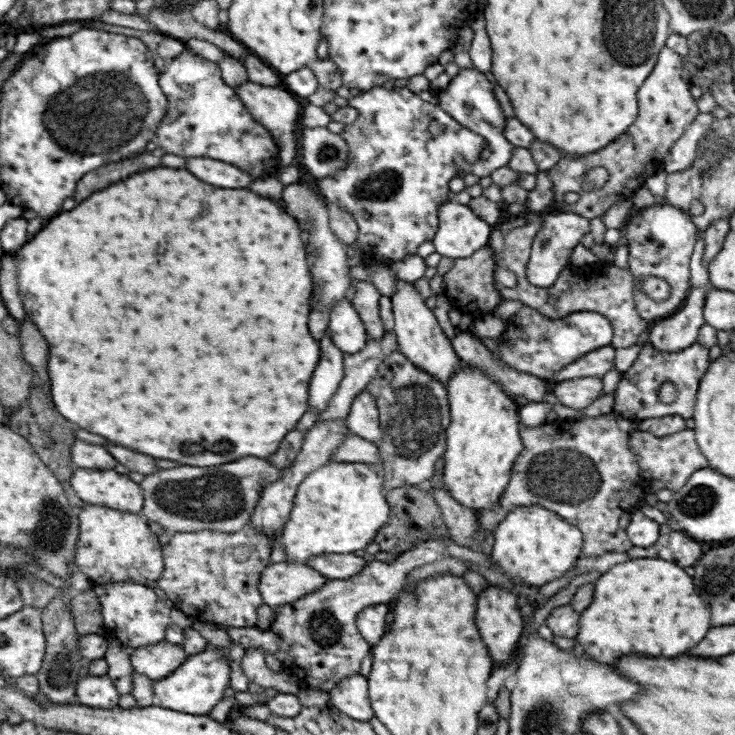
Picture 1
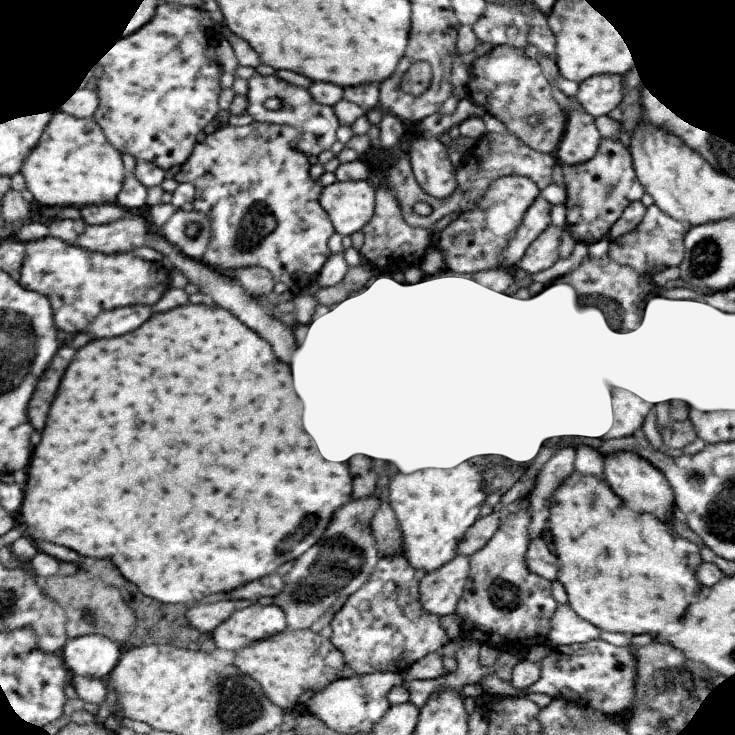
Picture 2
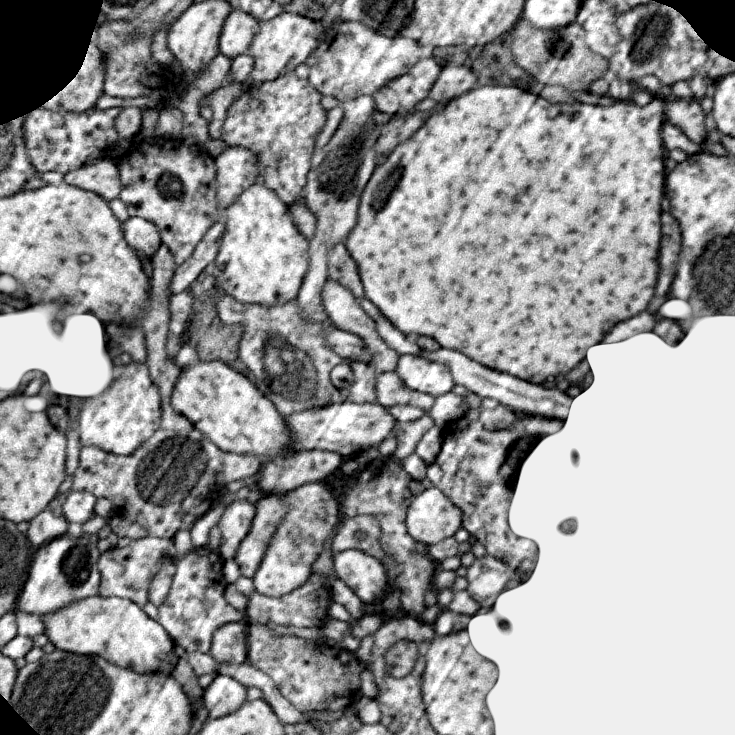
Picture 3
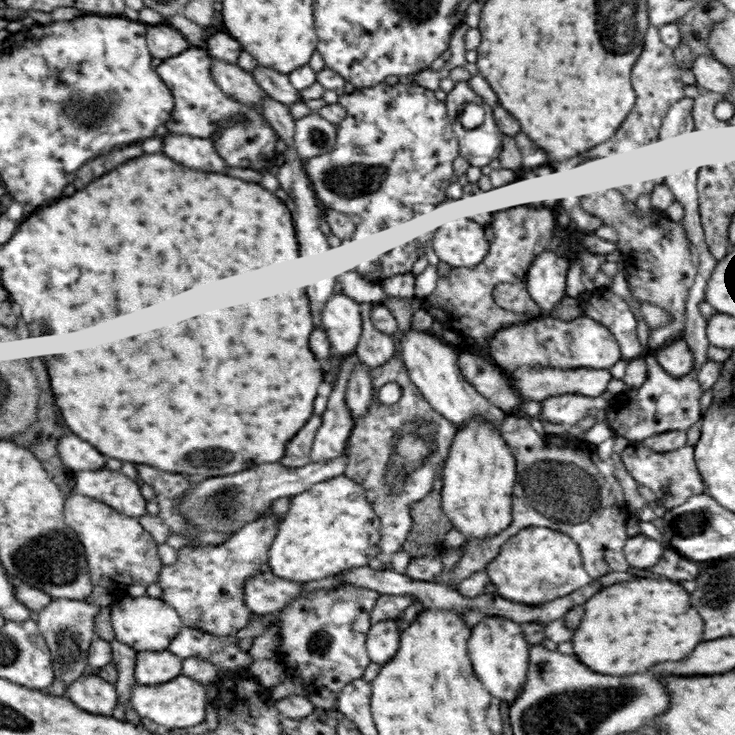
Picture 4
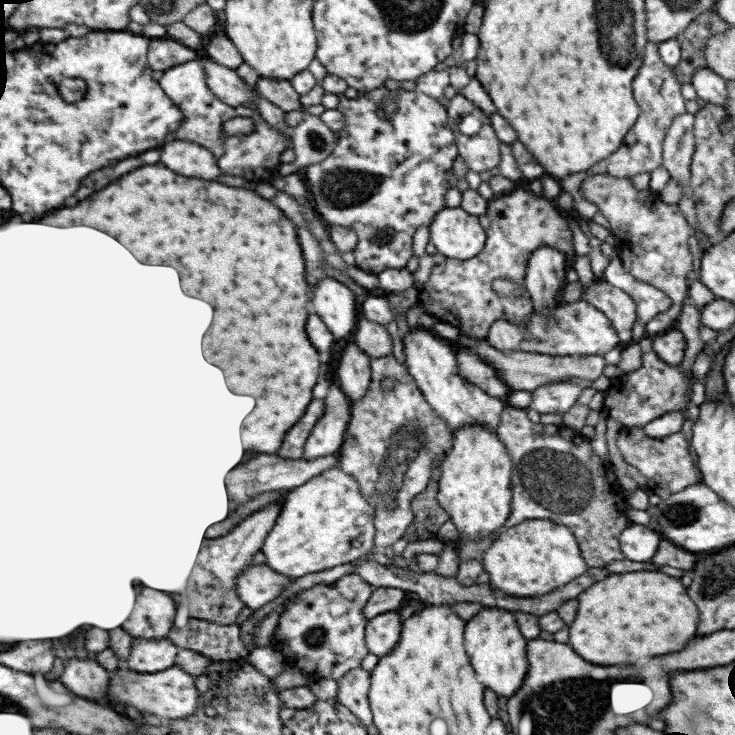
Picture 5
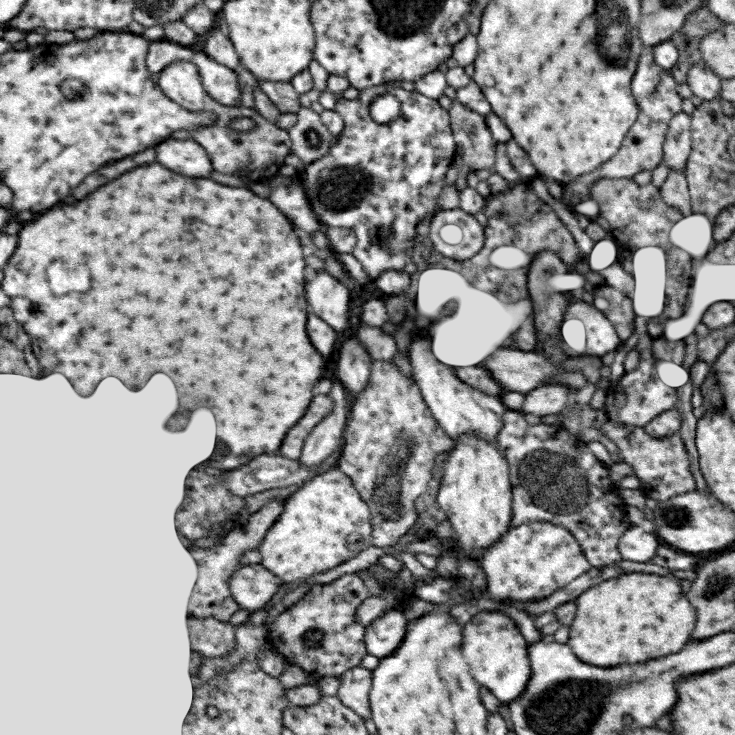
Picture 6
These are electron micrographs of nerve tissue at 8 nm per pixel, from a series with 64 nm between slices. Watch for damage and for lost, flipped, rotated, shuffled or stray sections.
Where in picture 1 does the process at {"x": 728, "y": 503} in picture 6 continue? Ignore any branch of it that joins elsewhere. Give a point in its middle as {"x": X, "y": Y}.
{"x": 727, "y": 429}

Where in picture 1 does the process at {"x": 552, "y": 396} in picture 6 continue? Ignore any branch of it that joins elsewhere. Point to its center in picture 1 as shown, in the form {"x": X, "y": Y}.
{"x": 576, "y": 393}

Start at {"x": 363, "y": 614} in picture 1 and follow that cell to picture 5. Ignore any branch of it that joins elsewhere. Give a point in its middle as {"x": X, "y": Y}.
{"x": 381, "y": 632}

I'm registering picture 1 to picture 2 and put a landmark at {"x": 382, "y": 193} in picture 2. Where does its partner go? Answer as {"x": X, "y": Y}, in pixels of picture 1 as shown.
{"x": 492, "y": 245}

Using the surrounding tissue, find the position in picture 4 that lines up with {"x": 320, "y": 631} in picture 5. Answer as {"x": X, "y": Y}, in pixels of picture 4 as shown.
{"x": 322, "y": 640}

